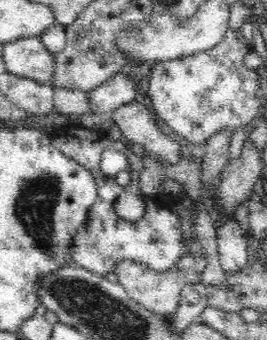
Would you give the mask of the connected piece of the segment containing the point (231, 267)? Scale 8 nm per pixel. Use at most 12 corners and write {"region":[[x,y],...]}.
{"region":[[232,217],[217,229],[221,271],[233,274],[250,258]]}

